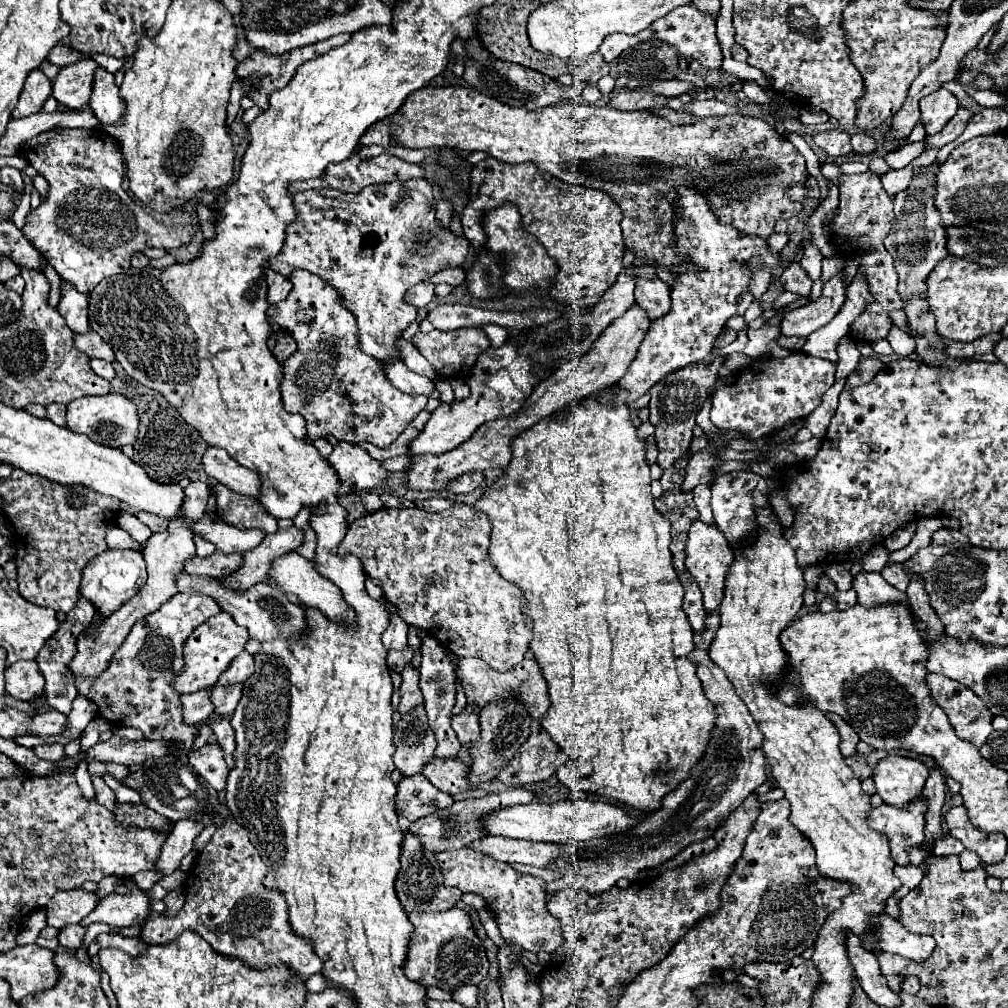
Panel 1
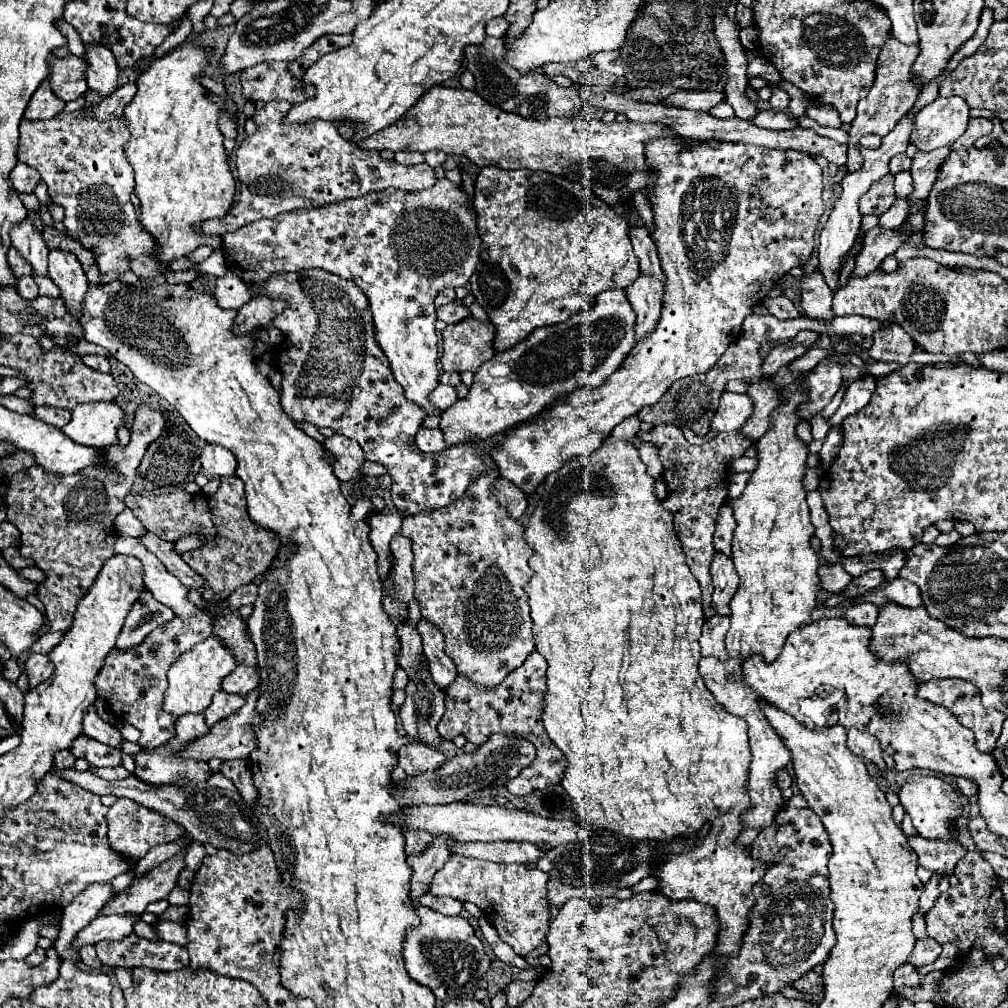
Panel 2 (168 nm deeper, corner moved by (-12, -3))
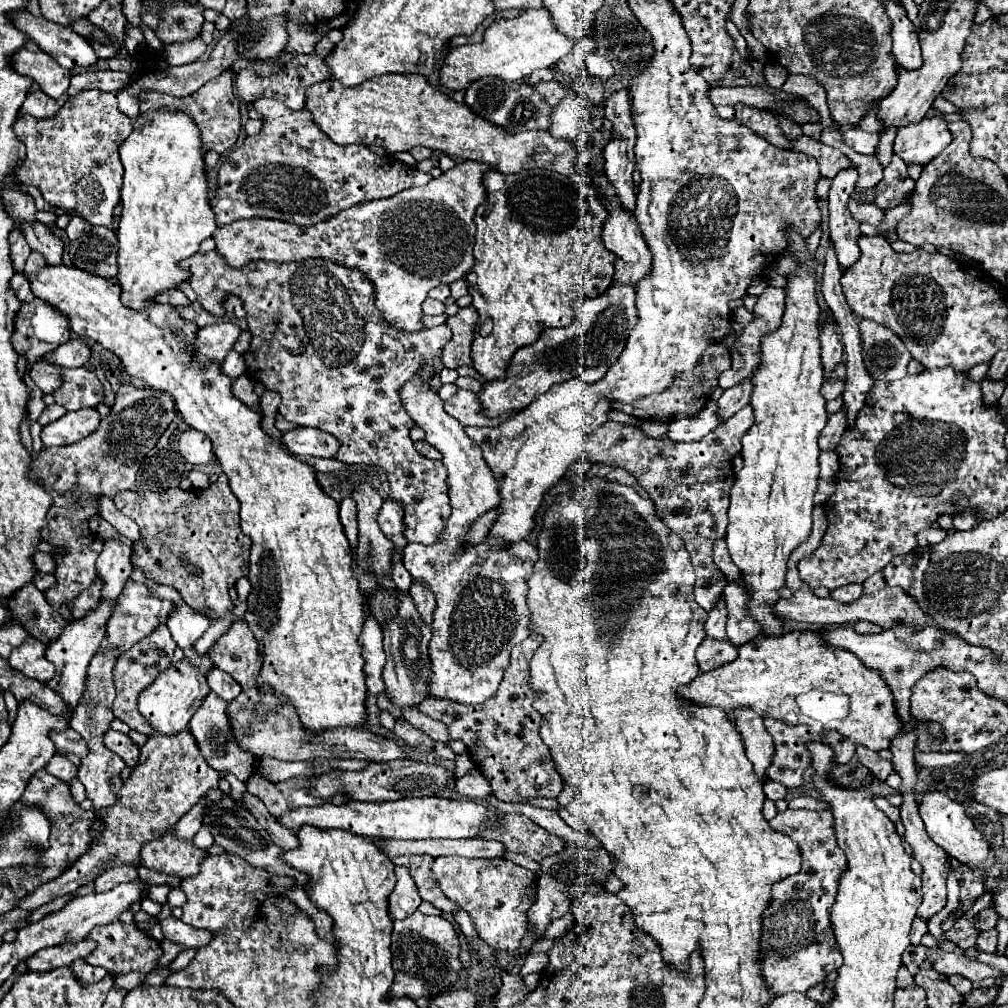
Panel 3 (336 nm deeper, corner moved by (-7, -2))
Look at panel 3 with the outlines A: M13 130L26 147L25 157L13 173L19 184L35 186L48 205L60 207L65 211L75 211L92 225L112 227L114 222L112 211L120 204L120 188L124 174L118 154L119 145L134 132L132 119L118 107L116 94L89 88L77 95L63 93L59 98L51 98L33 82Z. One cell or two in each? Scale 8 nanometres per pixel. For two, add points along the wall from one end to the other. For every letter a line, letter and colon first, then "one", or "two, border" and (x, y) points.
A: two, border (70, 96), (50, 116), (37, 118), (32, 115), (20, 115)

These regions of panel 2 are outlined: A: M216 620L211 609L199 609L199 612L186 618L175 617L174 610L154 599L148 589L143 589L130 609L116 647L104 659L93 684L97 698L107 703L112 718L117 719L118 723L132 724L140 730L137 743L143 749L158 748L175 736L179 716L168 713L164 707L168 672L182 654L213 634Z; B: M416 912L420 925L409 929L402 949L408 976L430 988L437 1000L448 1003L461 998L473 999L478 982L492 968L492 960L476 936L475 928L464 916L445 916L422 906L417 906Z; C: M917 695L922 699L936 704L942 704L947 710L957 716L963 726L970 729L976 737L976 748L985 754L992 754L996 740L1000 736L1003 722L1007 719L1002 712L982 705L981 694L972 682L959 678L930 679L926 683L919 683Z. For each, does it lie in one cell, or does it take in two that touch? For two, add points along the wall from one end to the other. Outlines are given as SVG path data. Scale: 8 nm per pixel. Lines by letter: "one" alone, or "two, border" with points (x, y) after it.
A: two, border (174, 616), (150, 631), (136, 645), (126, 649), (116, 648)
B: one
C: one

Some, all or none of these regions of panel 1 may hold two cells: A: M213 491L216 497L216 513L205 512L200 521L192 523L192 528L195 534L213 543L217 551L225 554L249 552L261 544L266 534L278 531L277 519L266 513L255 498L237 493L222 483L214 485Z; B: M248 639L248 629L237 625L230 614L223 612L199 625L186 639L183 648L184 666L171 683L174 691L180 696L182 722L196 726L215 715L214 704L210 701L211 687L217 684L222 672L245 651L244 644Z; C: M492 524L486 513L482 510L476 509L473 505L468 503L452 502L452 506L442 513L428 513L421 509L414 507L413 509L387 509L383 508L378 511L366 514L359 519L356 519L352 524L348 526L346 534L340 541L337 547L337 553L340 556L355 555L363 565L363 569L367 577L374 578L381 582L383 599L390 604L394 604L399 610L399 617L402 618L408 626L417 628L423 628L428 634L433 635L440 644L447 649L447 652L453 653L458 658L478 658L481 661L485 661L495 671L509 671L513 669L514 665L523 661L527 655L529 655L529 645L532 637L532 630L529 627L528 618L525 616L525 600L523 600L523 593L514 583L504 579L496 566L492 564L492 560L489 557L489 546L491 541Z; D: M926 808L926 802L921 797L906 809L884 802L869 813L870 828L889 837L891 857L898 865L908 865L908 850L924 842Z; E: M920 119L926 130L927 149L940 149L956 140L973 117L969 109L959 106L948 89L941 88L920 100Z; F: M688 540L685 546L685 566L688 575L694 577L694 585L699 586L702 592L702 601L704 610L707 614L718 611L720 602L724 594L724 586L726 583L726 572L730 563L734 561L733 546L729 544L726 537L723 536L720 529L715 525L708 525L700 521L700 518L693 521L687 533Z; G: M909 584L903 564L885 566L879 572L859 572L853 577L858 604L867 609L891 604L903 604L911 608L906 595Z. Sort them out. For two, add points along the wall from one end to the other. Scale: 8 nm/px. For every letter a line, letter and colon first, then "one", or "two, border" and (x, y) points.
A: two, border (214, 513), (227, 524), (237, 528), (259, 528), (266, 533)
B: two, border (210, 688), (196, 690), (180, 696)
C: one
D: one
E: two, border (959, 106), (940, 130), (928, 136)
F: one
G: two, border (879, 572), (890, 584), (905, 592)

